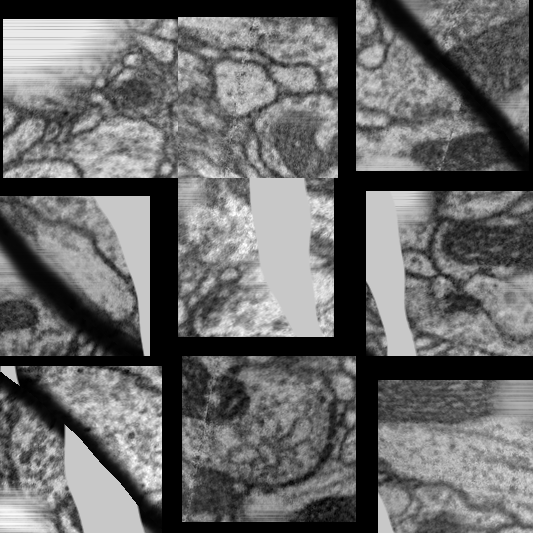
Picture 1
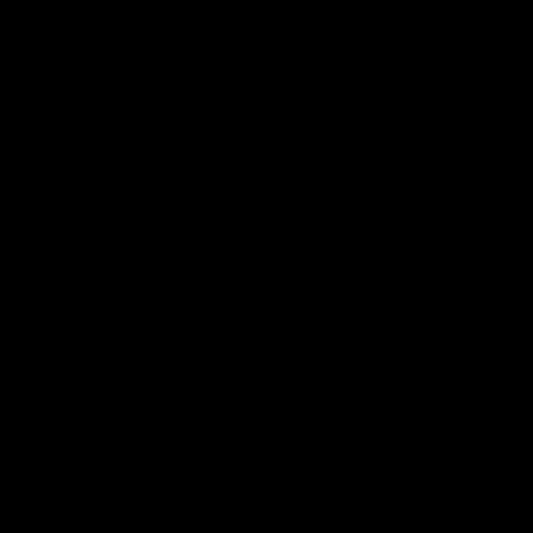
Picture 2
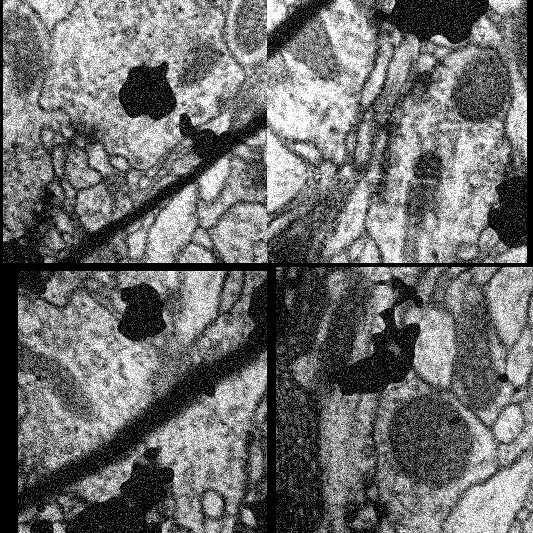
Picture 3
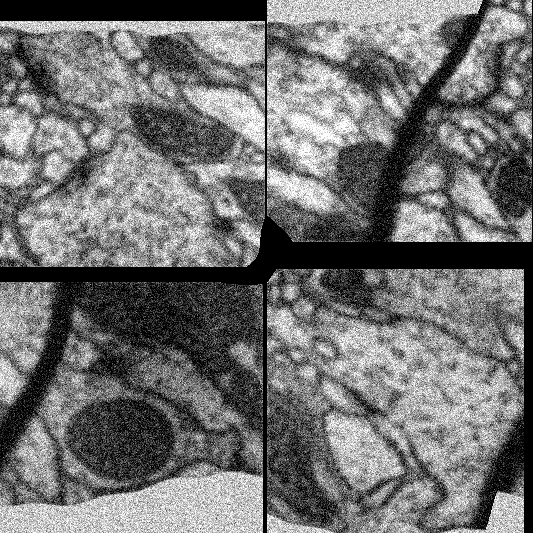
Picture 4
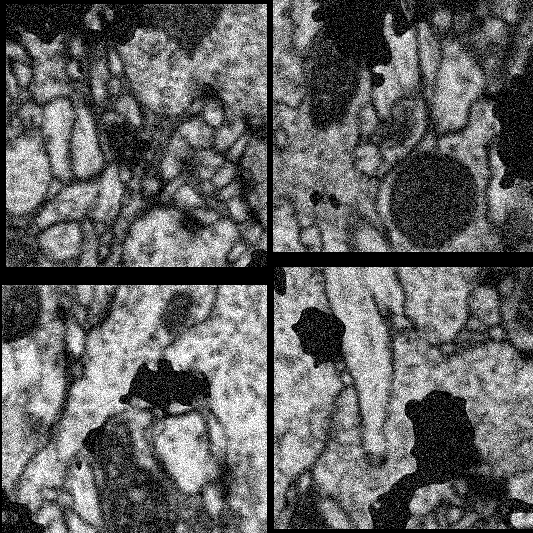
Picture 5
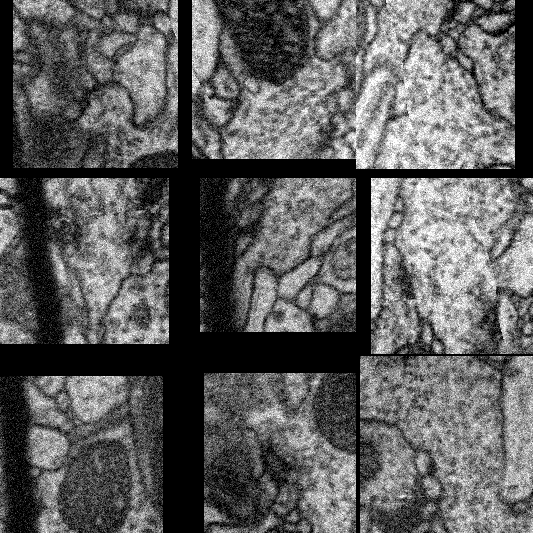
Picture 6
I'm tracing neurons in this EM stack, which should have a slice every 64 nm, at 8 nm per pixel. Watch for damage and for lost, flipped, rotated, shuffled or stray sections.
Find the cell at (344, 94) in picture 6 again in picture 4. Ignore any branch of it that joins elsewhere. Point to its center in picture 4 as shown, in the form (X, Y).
(48, 131)

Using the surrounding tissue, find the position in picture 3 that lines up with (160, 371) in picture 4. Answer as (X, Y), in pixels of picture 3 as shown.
(348, 436)

